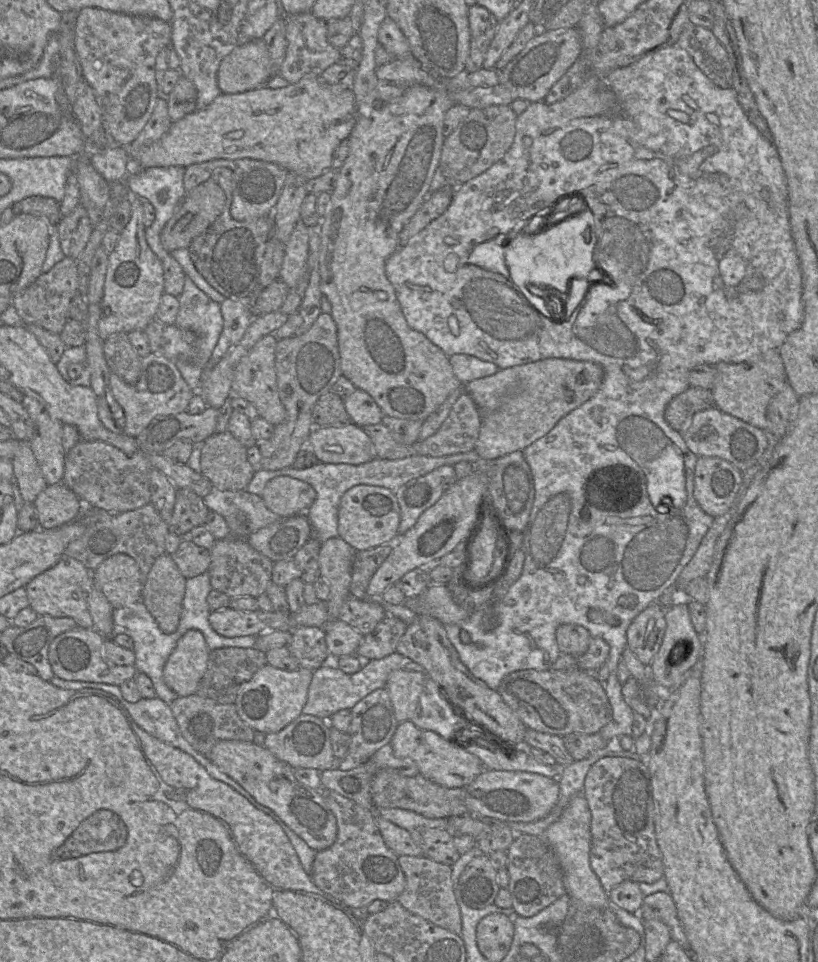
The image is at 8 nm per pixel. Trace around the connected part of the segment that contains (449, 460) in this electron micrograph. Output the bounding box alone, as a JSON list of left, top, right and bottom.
[245,449,480,543]

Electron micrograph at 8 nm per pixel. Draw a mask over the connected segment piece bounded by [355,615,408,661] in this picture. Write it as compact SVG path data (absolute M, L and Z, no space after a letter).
M386 615L372 632L362 638L355 655L367 661L381 659L394 653L407 627L401 619Z

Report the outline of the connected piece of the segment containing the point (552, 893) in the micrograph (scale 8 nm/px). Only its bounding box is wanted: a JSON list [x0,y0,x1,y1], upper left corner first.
[506,834,566,917]

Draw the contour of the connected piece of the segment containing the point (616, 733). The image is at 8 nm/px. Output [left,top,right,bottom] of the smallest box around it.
[599,674,634,741]

